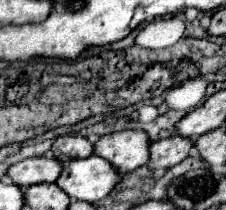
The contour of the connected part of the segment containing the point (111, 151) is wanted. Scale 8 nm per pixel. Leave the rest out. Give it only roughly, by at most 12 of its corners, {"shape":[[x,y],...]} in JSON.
{"shape":[[120,130],[102,136],[94,154],[120,172],[148,164],[146,132]]}

